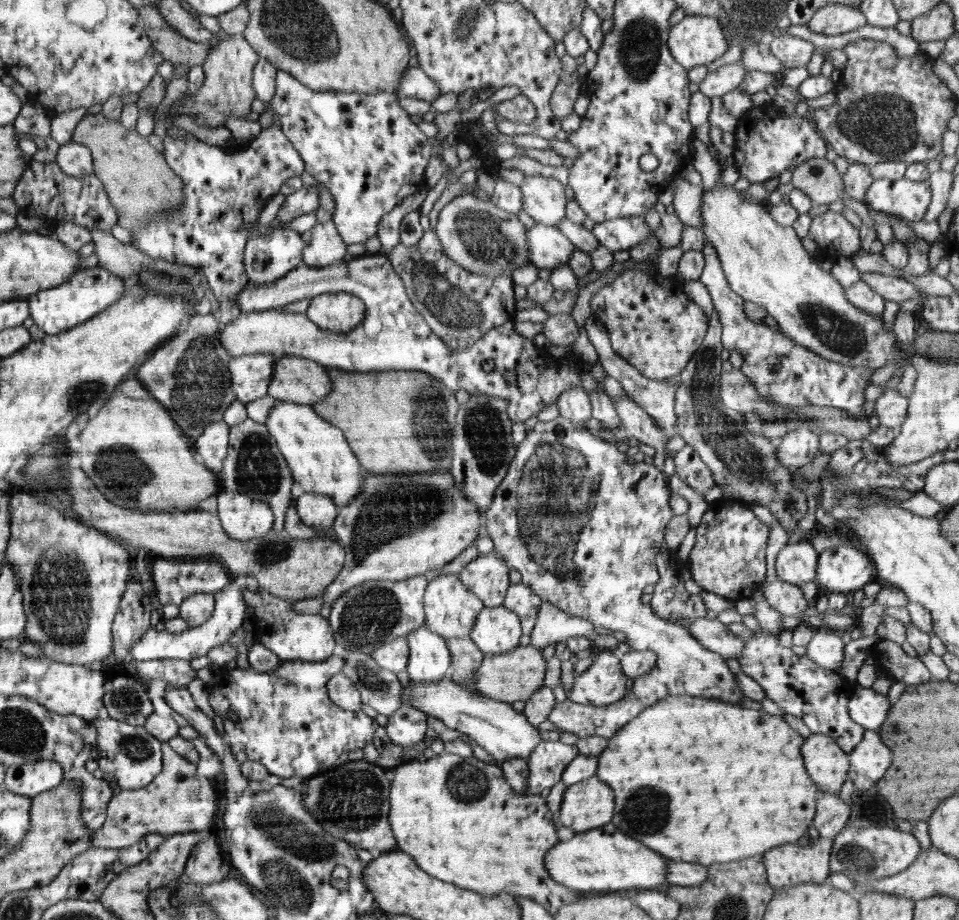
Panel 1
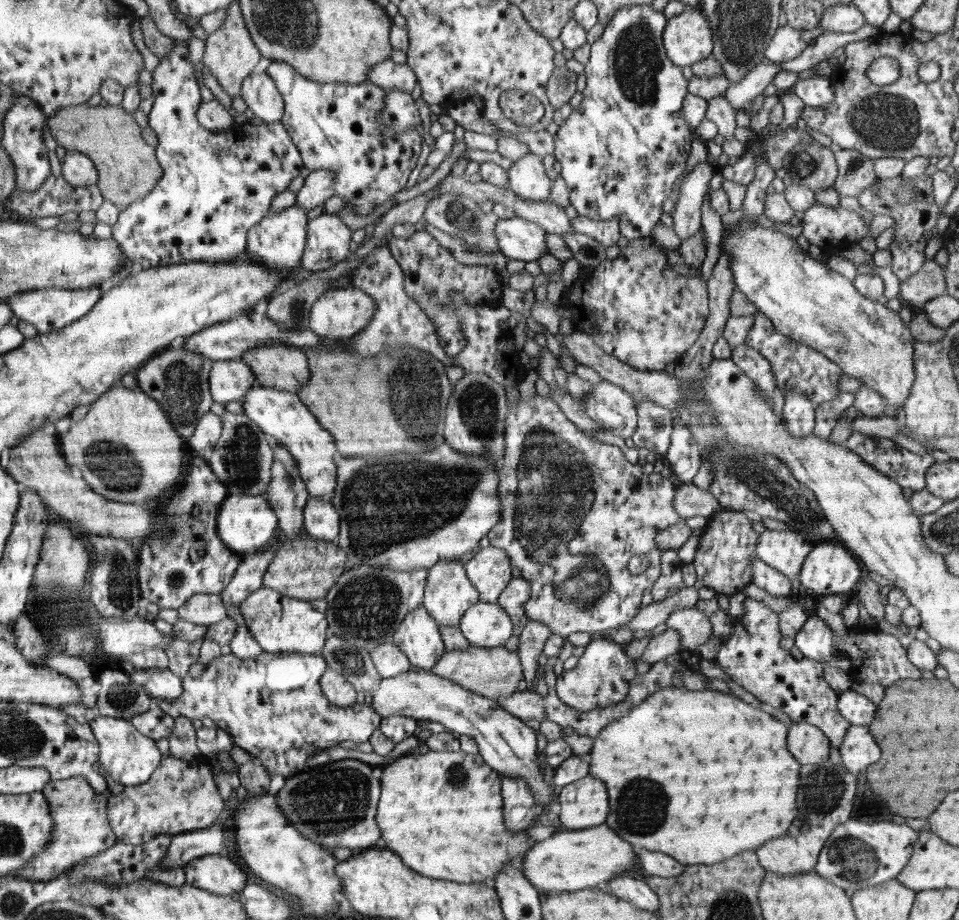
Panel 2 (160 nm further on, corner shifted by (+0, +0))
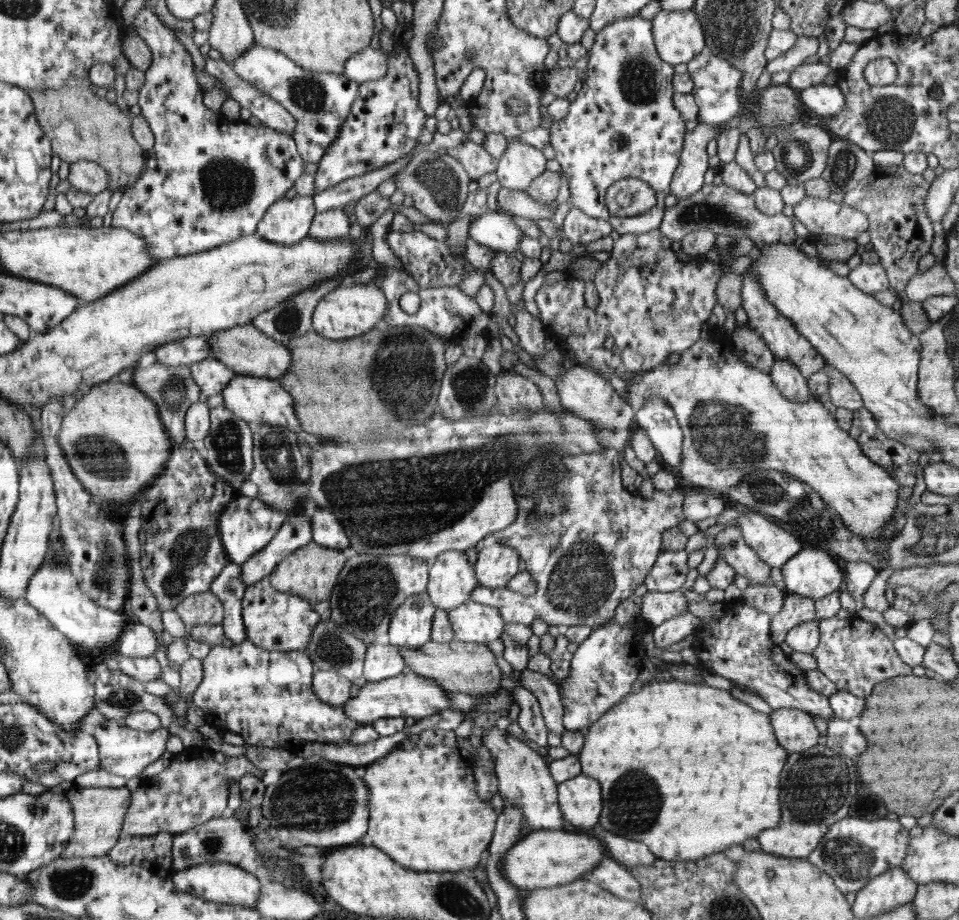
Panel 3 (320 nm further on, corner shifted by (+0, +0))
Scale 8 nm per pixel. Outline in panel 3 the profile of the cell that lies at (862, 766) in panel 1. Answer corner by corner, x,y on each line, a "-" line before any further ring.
832,717
827,722
826,735
821,736
823,743
834,752
856,760
866,750
866,738
858,730
861,723
858,718
845,721

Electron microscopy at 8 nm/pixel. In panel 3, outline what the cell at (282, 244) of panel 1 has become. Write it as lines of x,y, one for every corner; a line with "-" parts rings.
311,196
278,200
258,223
256,234
278,244
296,244
309,235
315,214

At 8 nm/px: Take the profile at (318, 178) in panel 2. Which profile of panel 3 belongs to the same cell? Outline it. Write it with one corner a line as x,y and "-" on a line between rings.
402,42
401,47
394,46
392,55
387,55
387,73
382,79
369,80
359,83
358,96
351,104
350,112
345,121
340,125
336,140
325,150
318,162
315,173
315,194
321,190
330,188
347,178
362,176
367,172
384,168
397,160
407,156
413,149
419,146
418,138
424,130
427,115
420,109
418,96
419,72
415,69
409,55
410,43

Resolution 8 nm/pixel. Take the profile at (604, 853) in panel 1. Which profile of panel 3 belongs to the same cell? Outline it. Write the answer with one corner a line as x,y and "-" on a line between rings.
539,829
521,838
509,848
501,860
501,873
516,888
534,890
574,882
591,871
606,856
607,849
600,838
586,834
571,834
565,830

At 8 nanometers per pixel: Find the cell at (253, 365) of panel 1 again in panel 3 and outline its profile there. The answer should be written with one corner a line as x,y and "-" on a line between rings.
212,357
190,365
190,373
192,373
193,379
196,380
197,385
202,389
202,394
207,397
221,394
225,386
236,375
234,370

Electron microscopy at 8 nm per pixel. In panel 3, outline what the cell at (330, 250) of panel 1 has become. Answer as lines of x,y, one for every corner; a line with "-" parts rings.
343,209
325,210
314,215
309,235
323,241
348,237
350,225
350,218

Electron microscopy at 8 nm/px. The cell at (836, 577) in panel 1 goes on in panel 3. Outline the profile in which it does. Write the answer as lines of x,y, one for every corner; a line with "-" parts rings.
800,550
782,565
785,592
814,600
840,591
844,570
824,550

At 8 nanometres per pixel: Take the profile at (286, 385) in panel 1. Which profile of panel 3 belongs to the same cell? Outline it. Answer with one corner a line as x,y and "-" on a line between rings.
252,324
225,329
218,334
212,333
209,345
214,353
212,358
221,361
238,375
279,380
282,375
290,372
290,366
294,364
294,358
284,343
269,338

